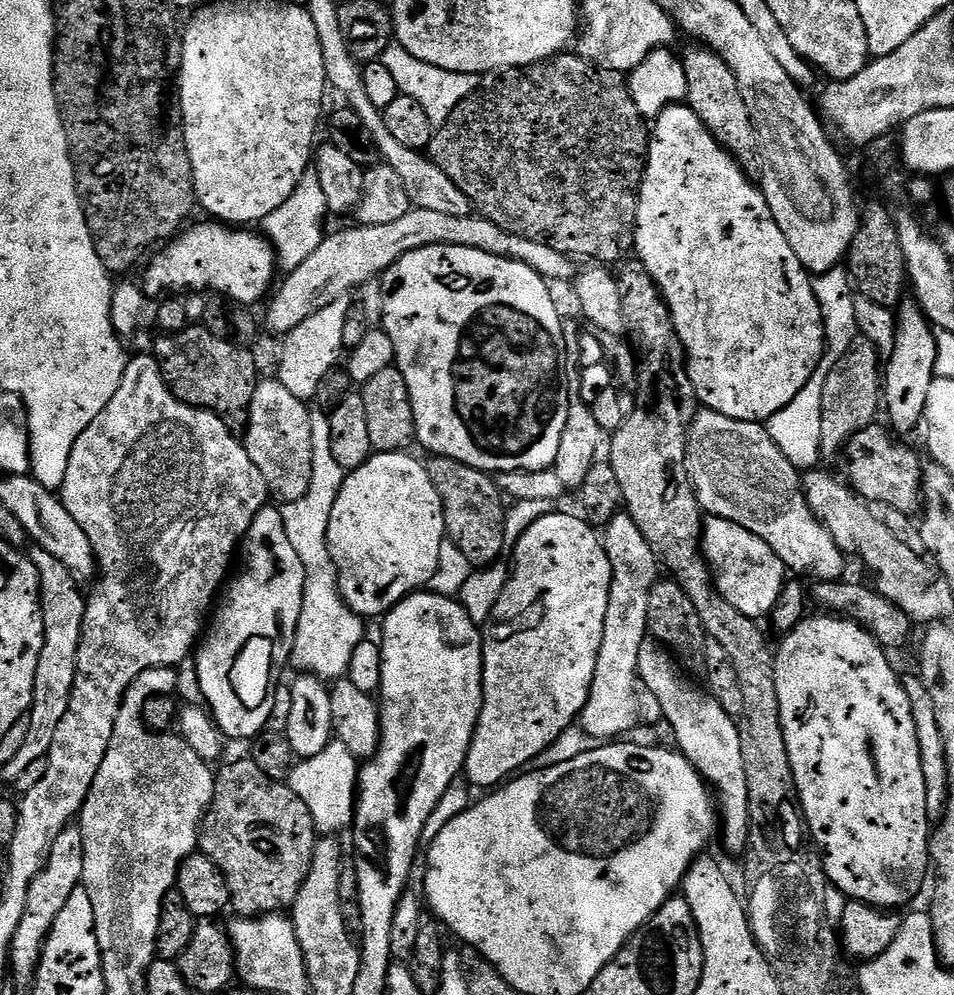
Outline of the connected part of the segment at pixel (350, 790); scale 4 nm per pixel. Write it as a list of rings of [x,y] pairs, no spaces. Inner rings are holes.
[[[333,739],[332,743],[322,750],[322,754],[314,754],[301,759],[288,773],[286,782],[306,802],[310,814],[314,818],[314,826],[320,834],[340,834],[340,831],[351,829],[356,811],[356,794],[358,791],[358,761],[342,746],[342,742]]]

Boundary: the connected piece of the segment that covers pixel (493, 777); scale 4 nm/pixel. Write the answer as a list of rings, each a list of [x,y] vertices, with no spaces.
[[[554,510],[548,516],[538,518],[538,522],[534,522],[534,526],[530,526],[530,530],[526,530],[526,534],[522,534],[522,538],[516,543],[515,549],[511,553],[513,556],[512,564],[510,563],[508,585],[504,588],[502,598],[498,598],[498,602],[494,606],[492,619],[483,629],[484,701],[463,770],[463,775],[469,785],[475,786],[477,789],[479,789],[478,787],[488,788],[484,790],[495,789],[497,786],[503,785],[513,774],[519,773],[525,766],[531,765],[532,759],[538,754],[542,754],[542,750],[546,750],[546,746],[550,746],[550,742],[554,742],[567,728],[571,728],[577,723],[579,714],[588,701],[590,686],[594,682],[594,670],[598,666],[598,650],[602,650],[602,630],[606,626],[606,606],[610,602],[610,590],[612,589],[612,567],[610,558],[604,549],[604,541],[598,535],[597,529],[593,528],[587,519],[577,516],[567,516],[560,510]]]

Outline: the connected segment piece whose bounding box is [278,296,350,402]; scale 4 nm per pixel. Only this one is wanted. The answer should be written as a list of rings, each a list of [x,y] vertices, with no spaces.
[[[340,296],[330,306],[318,310],[318,314],[310,314],[302,326],[283,337],[284,349],[280,352],[280,373],[278,379],[294,398],[308,402],[311,396],[320,388],[320,379],[331,370],[339,358],[340,352],[345,351],[342,342],[342,329],[346,323],[346,310],[350,307],[348,296]]]

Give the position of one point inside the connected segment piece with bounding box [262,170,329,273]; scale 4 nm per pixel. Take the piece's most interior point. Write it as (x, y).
(296, 229)

